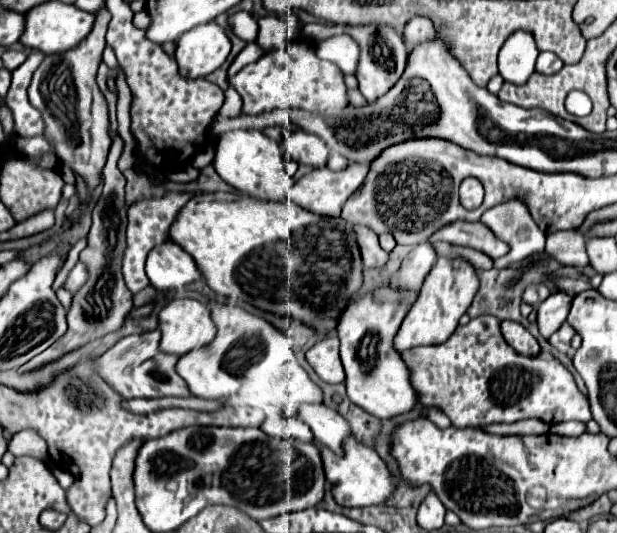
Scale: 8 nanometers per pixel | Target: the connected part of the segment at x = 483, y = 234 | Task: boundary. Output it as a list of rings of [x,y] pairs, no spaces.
[[[454,222],[438,230],[430,242],[444,240],[456,246],[468,246],[488,254],[490,258],[500,258],[508,252],[508,244],[496,238],[496,234],[482,222]]]

